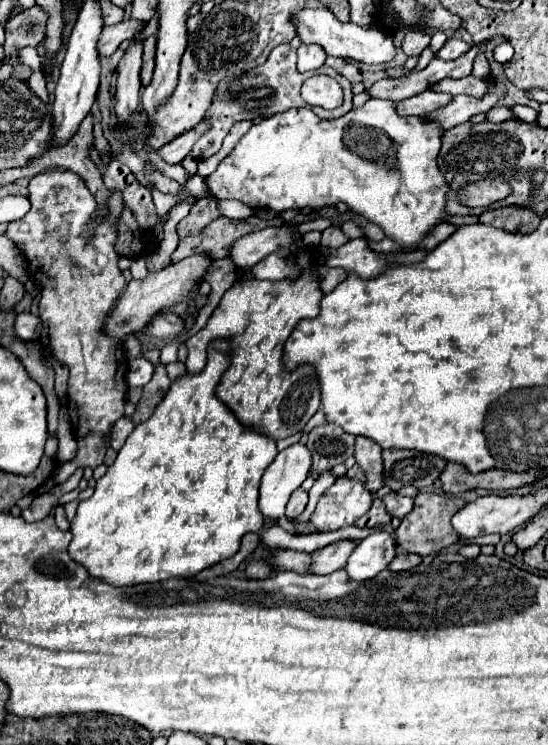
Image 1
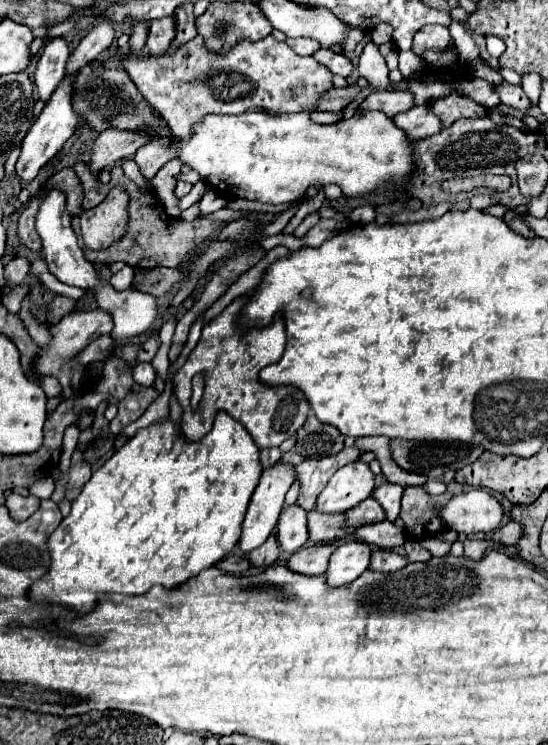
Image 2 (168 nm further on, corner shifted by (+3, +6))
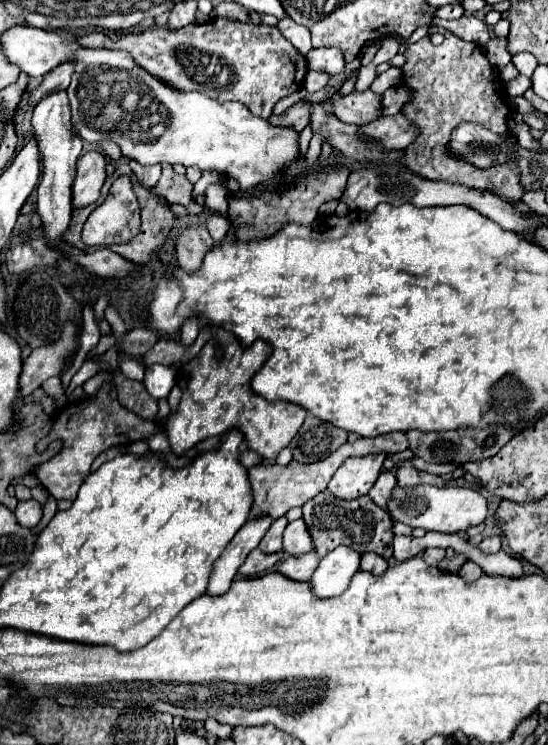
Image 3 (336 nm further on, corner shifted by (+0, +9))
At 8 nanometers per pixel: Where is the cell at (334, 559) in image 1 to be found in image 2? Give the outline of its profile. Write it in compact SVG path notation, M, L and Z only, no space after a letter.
M306 546L300 548L298 552L294 552L288 560L288 568L298 572L298 574L306 574L306 576L322 576L328 568L328 560L332 554L334 546Z

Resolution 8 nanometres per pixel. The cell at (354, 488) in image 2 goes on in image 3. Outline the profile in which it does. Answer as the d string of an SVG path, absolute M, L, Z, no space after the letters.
M383 453L347 459L347 461L337 469L337 473L335 473L333 479L329 481L329 487L327 487L327 489L329 489L337 499L347 499L347 501L367 495L369 489L373 487L375 479L379 477L383 459L385 459Z

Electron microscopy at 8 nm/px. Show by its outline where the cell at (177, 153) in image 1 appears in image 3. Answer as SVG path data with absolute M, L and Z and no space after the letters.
M129 161L129 165L131 165L133 173L139 177L139 181L145 187L153 187L159 181L159 177L161 177L161 165L147 165L147 167L143 167L137 161Z

